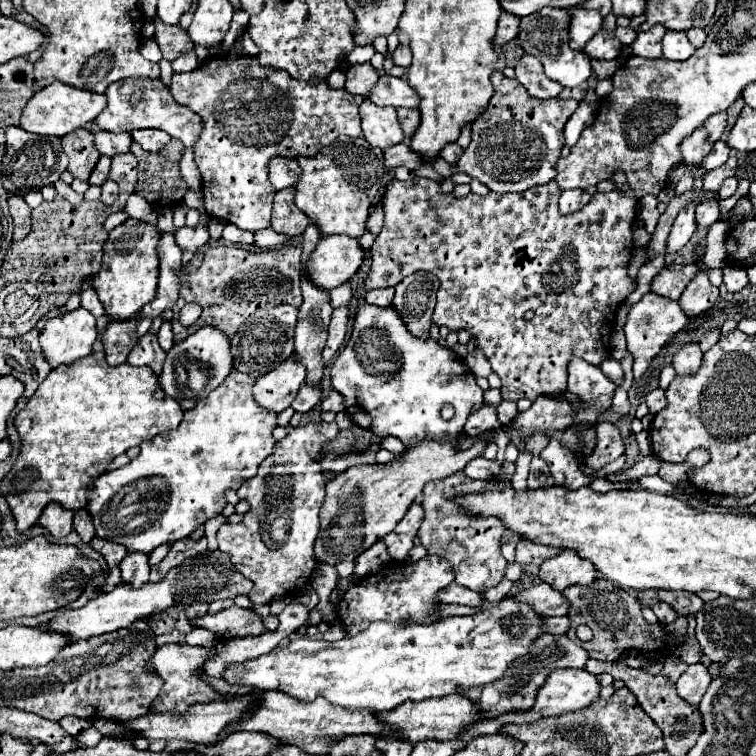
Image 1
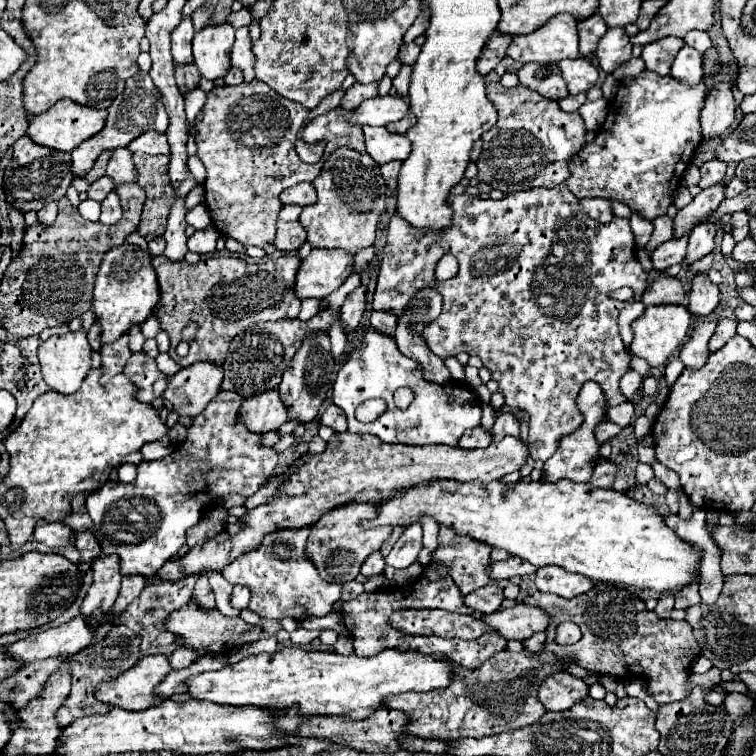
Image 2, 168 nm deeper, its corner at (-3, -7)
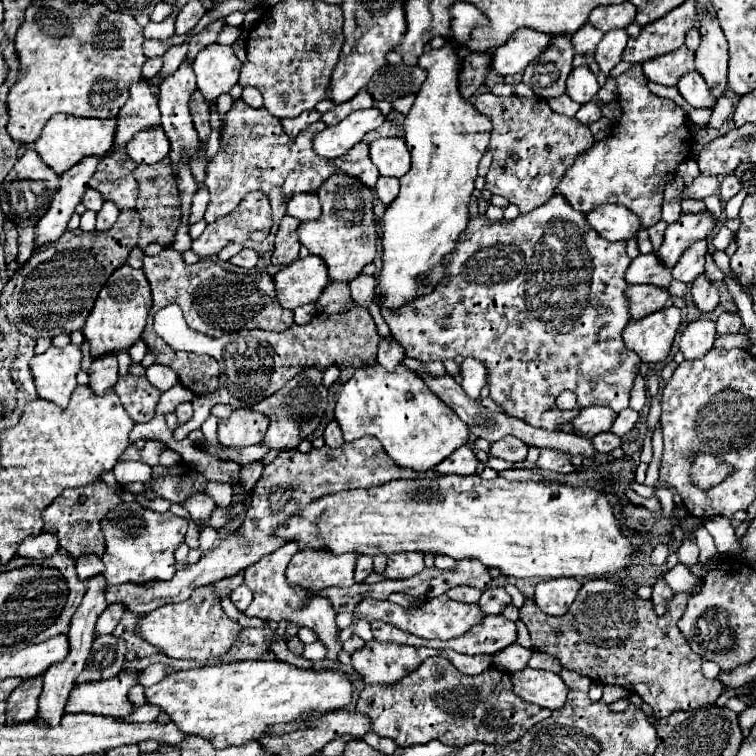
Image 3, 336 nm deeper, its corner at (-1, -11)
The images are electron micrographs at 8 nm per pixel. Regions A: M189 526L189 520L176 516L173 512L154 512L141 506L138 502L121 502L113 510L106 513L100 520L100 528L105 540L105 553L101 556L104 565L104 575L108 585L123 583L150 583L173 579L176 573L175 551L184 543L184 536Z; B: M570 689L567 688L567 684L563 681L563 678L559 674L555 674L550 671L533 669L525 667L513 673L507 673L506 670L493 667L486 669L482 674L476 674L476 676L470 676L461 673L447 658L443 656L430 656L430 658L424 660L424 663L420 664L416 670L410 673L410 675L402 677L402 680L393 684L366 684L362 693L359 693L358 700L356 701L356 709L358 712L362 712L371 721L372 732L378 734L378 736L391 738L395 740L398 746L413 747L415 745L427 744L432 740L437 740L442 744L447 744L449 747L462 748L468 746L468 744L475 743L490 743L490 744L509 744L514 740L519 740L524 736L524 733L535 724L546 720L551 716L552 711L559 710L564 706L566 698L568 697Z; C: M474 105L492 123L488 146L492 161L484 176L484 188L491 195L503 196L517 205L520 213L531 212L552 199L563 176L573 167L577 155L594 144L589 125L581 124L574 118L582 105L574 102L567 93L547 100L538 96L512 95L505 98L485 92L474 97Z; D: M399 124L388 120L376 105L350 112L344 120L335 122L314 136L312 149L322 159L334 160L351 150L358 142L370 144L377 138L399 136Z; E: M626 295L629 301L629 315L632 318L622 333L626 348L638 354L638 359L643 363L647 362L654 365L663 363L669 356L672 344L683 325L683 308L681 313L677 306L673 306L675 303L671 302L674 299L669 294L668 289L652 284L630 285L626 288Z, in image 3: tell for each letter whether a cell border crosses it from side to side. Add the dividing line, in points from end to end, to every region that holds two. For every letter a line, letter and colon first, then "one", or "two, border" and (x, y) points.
A: one
B: two, border (510, 673), (509, 676), (513, 690), (522, 699), (541, 705), (551, 711)
C: two, border (547, 100), (548, 105), (554, 111), (573, 117)
D: two, border (387, 119), (370, 130), (362, 138), (363, 140)
E: two, border (671, 303), (651, 313), (632, 321)

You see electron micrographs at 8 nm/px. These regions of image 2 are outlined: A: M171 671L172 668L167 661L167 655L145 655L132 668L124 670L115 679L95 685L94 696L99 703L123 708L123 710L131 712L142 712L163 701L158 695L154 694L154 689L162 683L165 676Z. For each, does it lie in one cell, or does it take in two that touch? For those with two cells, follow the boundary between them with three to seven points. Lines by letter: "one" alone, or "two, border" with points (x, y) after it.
A: one

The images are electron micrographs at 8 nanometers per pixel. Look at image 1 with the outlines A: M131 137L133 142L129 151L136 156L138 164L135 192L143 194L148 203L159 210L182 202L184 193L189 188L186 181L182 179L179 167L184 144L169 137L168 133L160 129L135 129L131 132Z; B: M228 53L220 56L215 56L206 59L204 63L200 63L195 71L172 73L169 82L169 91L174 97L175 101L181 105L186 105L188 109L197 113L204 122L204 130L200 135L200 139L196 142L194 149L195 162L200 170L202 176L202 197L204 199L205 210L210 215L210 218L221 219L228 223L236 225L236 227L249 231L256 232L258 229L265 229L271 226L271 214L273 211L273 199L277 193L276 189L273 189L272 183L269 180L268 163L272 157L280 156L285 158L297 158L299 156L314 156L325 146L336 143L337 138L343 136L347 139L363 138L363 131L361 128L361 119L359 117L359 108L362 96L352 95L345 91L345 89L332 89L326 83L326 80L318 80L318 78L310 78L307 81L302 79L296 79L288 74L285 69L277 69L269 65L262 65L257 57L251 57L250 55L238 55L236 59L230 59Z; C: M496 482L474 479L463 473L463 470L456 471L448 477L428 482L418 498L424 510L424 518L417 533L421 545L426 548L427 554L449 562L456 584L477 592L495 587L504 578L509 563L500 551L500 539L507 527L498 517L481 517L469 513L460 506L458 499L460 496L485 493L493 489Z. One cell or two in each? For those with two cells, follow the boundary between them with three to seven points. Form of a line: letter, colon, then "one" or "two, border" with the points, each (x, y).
A: two, border (173, 138), (155, 152), (146, 150), (135, 141), (133, 142)
B: one
C: one

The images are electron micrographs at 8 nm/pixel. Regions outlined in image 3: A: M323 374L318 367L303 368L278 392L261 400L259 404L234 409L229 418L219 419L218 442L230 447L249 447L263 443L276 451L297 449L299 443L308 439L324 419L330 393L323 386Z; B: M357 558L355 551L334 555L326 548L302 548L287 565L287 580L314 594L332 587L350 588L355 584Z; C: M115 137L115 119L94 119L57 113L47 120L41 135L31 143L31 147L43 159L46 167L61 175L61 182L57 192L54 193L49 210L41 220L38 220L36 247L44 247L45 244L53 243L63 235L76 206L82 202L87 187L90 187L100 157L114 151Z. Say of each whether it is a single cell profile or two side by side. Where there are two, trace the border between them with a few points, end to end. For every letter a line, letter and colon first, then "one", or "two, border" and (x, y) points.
A: two, border (251, 408), (260, 411), (269, 419), (261, 440), (262, 442)
B: one
C: two, border (100, 156), (93, 154), (85, 155), (66, 170), (63, 175)

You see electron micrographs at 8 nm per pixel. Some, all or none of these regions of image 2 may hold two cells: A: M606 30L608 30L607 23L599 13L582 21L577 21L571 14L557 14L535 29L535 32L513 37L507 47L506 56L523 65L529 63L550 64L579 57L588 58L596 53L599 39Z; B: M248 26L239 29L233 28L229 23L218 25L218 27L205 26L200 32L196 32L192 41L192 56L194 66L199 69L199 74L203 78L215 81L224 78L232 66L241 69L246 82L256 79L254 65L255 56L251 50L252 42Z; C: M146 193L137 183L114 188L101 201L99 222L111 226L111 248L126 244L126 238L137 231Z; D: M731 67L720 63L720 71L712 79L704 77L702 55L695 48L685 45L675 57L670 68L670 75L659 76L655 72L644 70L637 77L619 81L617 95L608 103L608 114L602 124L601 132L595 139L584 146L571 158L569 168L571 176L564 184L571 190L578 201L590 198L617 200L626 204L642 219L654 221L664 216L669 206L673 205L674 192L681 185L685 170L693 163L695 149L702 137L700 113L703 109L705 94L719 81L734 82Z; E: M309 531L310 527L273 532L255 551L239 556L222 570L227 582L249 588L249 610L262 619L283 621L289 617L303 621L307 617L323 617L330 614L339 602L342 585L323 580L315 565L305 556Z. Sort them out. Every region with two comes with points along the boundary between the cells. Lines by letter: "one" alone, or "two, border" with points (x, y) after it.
A: two, border (578, 21), (576, 30), (580, 56)
B: two, border (236, 29), (229, 57), (232, 65)
C: two, border (113, 191), (119, 197), (121, 216), (117, 223), (110, 225)
D: two, border (669, 75), (672, 75), (688, 86), (693, 86), (705, 78)
E: one

